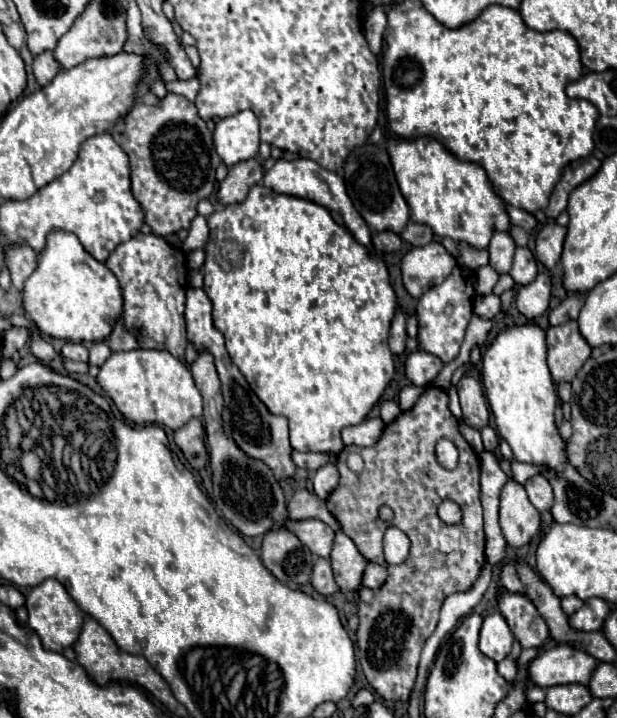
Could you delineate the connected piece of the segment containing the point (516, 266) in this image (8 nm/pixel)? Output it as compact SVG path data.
M517 247L511 277L515 279L517 285L529 285L537 277L537 261L527 247Z

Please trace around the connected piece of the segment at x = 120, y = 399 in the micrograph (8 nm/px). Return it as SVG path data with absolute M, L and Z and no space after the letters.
M133 349L111 353L101 367L97 381L113 399L117 409L133 423L157 423L175 431L189 419L201 417L203 413L203 399L193 383L189 367L165 349Z

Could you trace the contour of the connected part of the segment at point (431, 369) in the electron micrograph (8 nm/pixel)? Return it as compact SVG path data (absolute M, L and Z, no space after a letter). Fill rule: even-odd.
M427 351L409 353L409 357L405 361L405 375L415 385L425 385L425 383L433 381L441 369L443 369L443 361L439 361L439 357L431 355Z

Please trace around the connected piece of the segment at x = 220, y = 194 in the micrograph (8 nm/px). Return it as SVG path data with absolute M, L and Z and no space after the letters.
M257 159L241 161L239 165L233 165L229 169L229 175L225 177L225 181L221 181L221 185L217 189L217 199L221 201L223 207L243 203L249 189L253 185L261 183L261 179L263 179L263 169Z

